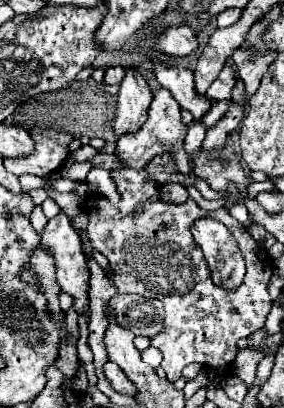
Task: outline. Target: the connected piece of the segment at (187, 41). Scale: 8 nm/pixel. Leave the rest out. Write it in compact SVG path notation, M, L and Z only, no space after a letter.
M170 27L158 37L158 45L154 49L174 57L182 57L194 53L198 47L200 47L200 39L190 27Z

